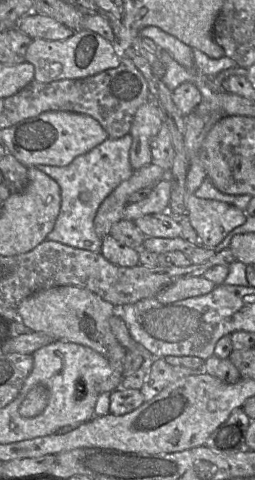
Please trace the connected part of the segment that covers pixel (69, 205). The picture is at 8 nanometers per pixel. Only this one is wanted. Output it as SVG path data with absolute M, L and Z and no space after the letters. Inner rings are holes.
M128 133L118 139L107 138L89 152L76 157L66 166L35 165L35 168L53 178L61 191L60 211L46 240L96 253L101 252L102 238L95 232L94 217L104 199L132 175L134 170L129 160L131 144L132 137ZM86 190L90 193L90 198L82 201L80 194Z

